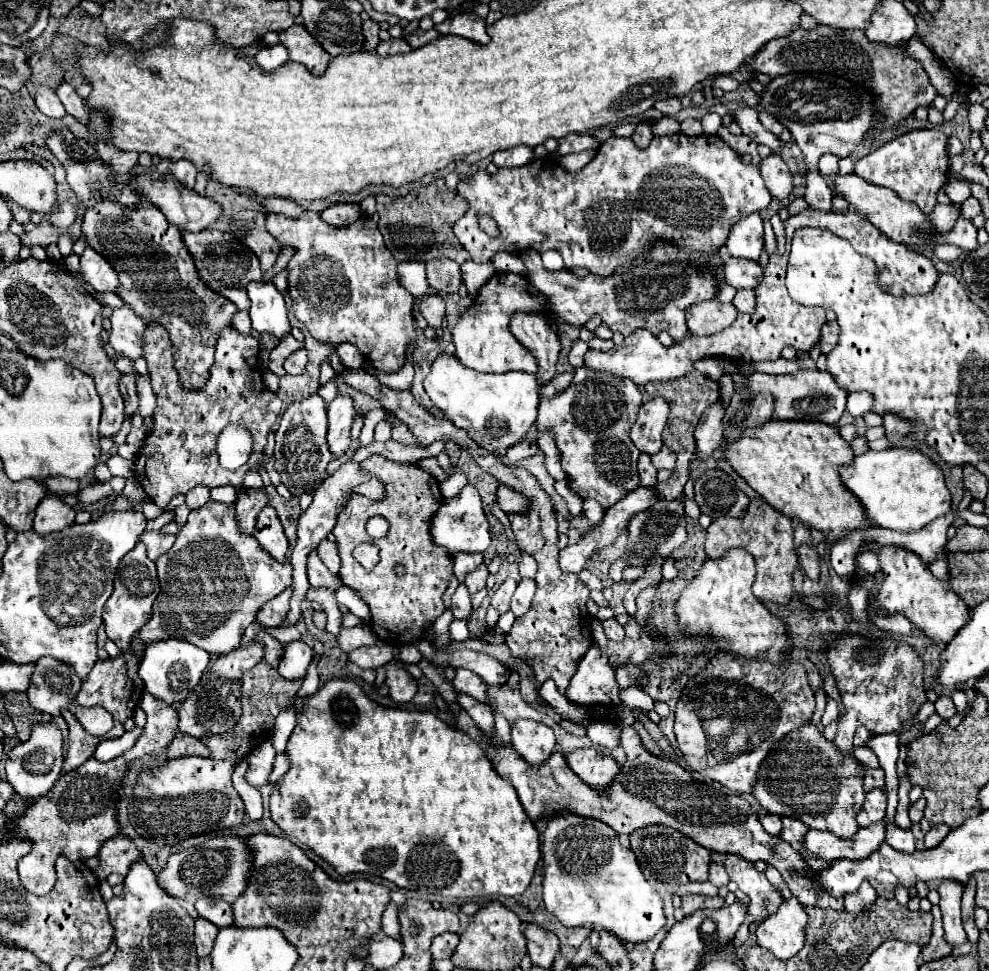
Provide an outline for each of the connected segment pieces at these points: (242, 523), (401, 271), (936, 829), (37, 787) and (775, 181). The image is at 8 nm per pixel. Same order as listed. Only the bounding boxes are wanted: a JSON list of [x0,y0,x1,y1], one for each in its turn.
[[235,490,267,534],[397,262,429,298],[925,824,949,848],[5,722,65,798],[761,154,793,200]]

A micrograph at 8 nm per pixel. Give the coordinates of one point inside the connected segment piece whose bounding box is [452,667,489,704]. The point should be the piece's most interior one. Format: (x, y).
(465, 682)

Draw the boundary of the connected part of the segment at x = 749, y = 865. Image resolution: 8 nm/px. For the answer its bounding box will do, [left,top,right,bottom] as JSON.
[725,854,783,924]

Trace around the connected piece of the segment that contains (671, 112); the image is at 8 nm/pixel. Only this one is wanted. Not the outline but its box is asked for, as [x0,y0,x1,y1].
[655,98,681,116]

